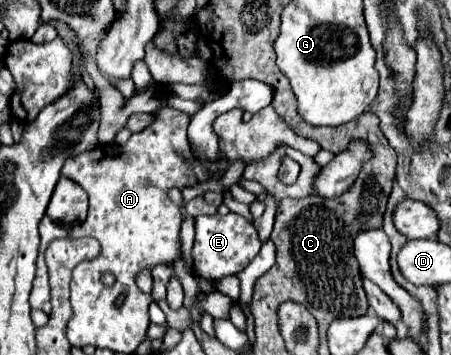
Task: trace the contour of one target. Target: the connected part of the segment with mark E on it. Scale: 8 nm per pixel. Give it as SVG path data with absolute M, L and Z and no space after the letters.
M230 212L226 216L196 216L196 238L192 248L192 272L208 282L218 282L230 274L240 274L260 252L260 240L254 224Z

